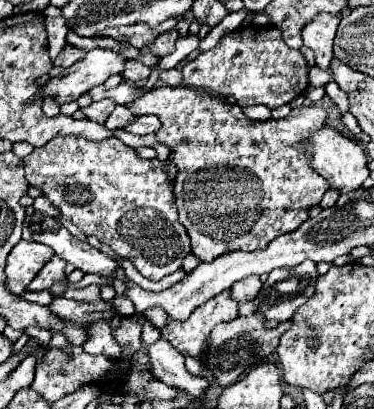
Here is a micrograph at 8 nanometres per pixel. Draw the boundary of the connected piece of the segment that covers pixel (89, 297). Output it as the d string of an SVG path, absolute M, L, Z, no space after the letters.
M91 284L85 288L69 288L69 290L65 290L63 296L71 298L71 300L79 300L79 302L97 302L97 300L101 300L101 286Z

